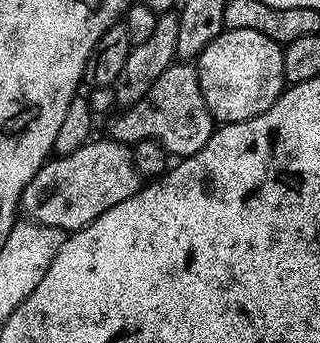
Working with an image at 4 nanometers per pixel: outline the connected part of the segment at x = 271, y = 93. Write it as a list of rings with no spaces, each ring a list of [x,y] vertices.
[[[227,30],[220,38],[213,40],[213,44],[209,44],[209,48],[205,48],[205,52],[199,55],[197,69],[207,111],[219,124],[244,122],[255,117],[268,103],[280,97],[285,86],[283,50],[279,43],[248,30]]]

